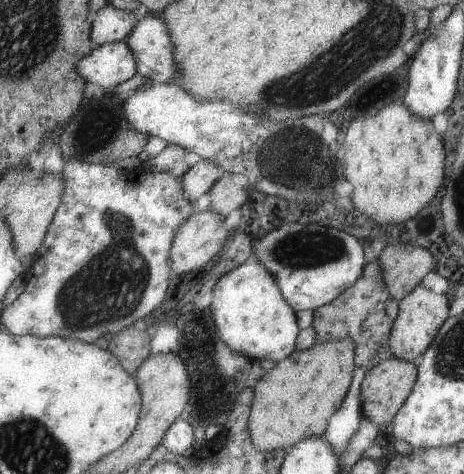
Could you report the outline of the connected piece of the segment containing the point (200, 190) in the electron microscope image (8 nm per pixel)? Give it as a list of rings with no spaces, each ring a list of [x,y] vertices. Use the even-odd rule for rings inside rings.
[[[202,158],[182,175],[184,193],[193,204],[213,188],[219,168],[211,159]]]

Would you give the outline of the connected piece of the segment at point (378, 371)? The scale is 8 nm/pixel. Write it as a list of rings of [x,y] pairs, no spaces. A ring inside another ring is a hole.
[[[393,356],[367,371],[361,387],[364,416],[367,419],[378,424],[383,430],[386,427],[391,427],[394,418],[398,416],[399,410],[402,409],[413,392],[419,376],[418,364],[418,362],[412,363]]]

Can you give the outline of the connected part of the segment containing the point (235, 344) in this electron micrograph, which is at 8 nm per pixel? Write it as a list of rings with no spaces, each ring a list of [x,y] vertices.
[[[251,259],[223,275],[213,289],[211,308],[221,338],[240,355],[250,359],[282,361],[296,350],[301,332],[296,310],[287,302],[276,276],[261,262]]]

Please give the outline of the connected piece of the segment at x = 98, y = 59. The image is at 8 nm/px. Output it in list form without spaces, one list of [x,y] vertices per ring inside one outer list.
[[[126,40],[95,48],[78,62],[78,71],[81,77],[107,91],[139,73],[136,58]]]

